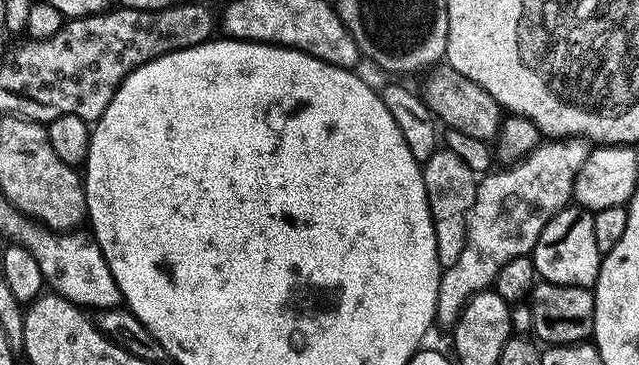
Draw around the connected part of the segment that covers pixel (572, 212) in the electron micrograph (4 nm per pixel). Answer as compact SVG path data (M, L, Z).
M568 205L547 221L539 241L531 252L533 268L544 282L555 285L579 285L594 288L597 285L602 255L595 245L593 212L580 205Z

